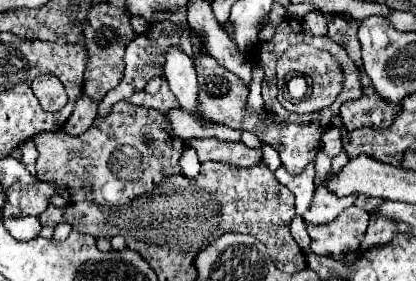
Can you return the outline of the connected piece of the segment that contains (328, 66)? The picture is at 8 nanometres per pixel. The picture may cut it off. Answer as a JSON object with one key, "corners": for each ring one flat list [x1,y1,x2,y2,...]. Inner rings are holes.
{"corners":[[298,43,298,45,290,45,277,64,277,86,279,88,278,100,288,111,292,113,312,113,312,111,320,111,322,107,330,107,334,103,334,99,338,97,338,93,342,91,342,83,344,83,344,75,342,75,342,67,340,63,328,53,328,51,320,51,314,49,308,43],[288,73,300,73,312,79,312,90,309,99,300,101,300,103,291,103,283,98,283,88,285,77]]}

